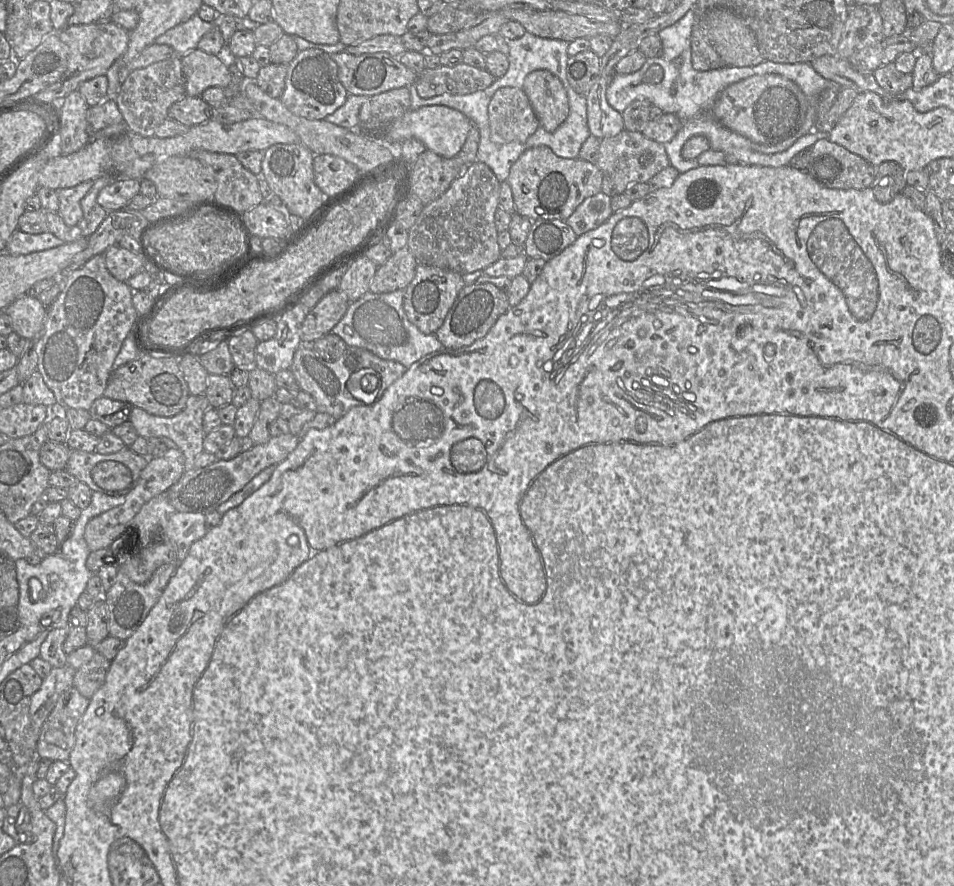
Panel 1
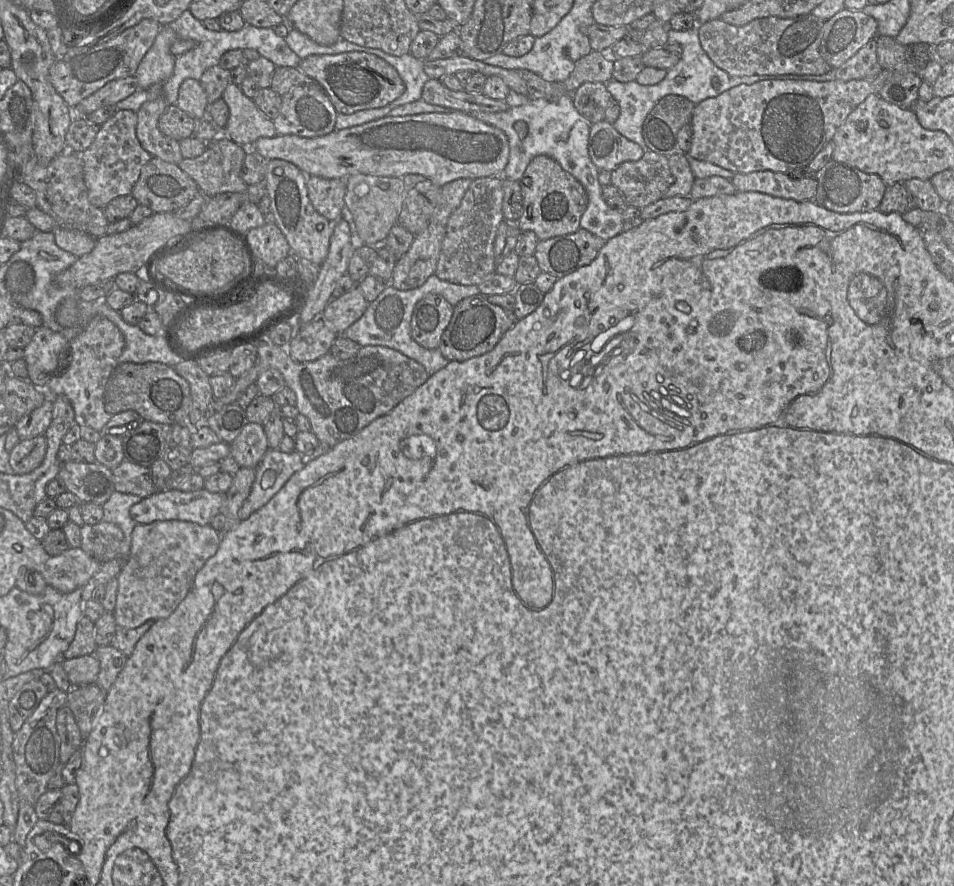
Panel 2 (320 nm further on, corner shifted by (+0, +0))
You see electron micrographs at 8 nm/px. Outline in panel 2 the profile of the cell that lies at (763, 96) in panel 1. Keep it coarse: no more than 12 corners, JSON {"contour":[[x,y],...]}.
{"contour":[[898,76],[764,80],[695,105],[686,155],[736,173],[807,166]]}

